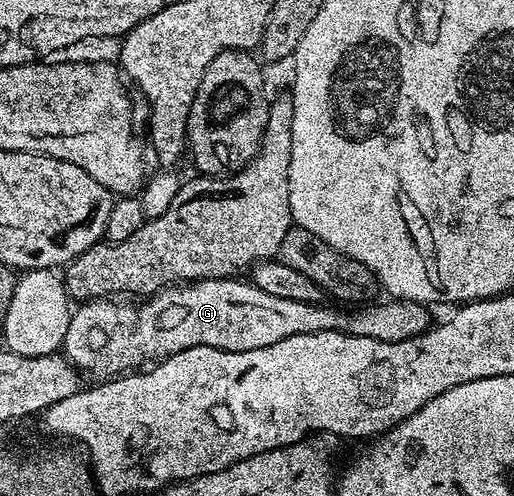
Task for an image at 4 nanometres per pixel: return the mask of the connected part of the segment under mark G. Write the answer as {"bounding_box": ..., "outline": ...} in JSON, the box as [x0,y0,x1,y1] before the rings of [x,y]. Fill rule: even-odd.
{"bounding_box":[63,277,431,381],"outline":[[[241,277],[195,279],[162,287],[148,296],[147,301],[138,302],[141,303],[138,307],[133,304],[136,302],[121,297],[90,298],[72,312],[63,354],[78,372],[104,381],[195,345],[224,351],[246,351],[275,345],[275,341],[283,341],[283,337],[324,331],[342,331],[348,335],[394,343],[421,335],[431,326],[430,308],[424,303],[390,298],[385,301],[389,303],[373,301],[349,310],[325,301],[308,303],[275,297],[271,293],[263,293],[263,289],[253,282],[245,280],[244,283],[243,280]]]}

